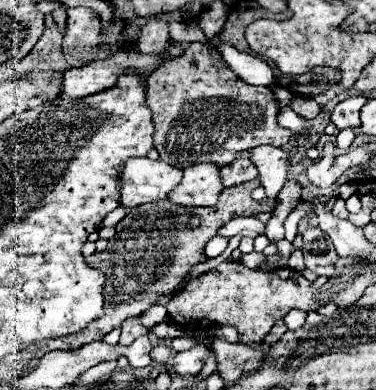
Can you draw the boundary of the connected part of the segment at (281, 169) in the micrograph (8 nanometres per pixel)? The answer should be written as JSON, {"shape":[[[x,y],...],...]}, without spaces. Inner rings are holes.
{"shape":[[[272,145],[256,147],[250,153],[252,153],[252,163],[258,167],[260,185],[266,189],[266,197],[276,197],[288,177],[290,169],[288,153]]]}

